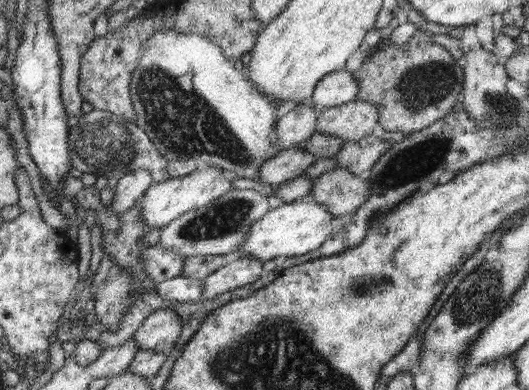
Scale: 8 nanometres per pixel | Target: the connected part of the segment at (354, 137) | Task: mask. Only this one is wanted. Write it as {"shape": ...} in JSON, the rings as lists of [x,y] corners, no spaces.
{"shape":[[[353,101],[347,105],[322,109],[316,133],[326,133],[341,138],[344,143],[356,142],[369,134],[378,132],[377,124],[381,114],[376,104]]]}

